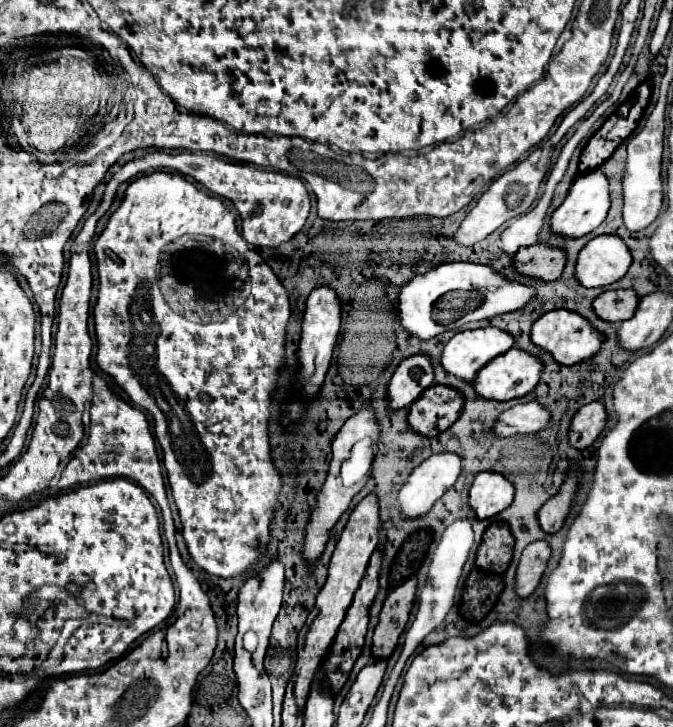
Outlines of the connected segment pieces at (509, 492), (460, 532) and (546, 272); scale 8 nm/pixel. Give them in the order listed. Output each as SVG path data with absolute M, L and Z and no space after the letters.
M479 473L475 475L469 489L469 507L473 509L475 519L489 519L503 509L507 509L513 501L513 485L501 477L499 473Z
M457 519L455 523L451 523L443 537L441 537L441 543L439 547L435 549L435 555L433 555L433 561L431 561L431 567L429 567L429 575L427 575L427 581L419 593L419 611L417 611L417 617L415 621L411 623L411 627L407 629L405 633L405 643L403 643L403 649L407 647L419 647L423 643L423 639L437 627L443 623L447 611L451 609L453 605L453 595L455 595L455 589L457 589L457 581L459 581L459 575L461 575L461 569L469 557L469 551L471 551L471 545L473 545L473 529L471 529L471 523L465 521L465 519Z
M533 245L527 249L519 249L511 263L517 273L549 283L561 277L561 271L565 267L565 253L547 245Z

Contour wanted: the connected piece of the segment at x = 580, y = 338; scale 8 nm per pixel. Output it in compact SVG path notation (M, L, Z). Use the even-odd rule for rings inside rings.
M567 309L549 311L543 317L539 317L531 327L531 341L539 349L547 351L559 365L581 363L583 359L595 355L603 345L603 337L591 327L591 323L587 319L583 319L581 315L567 311Z

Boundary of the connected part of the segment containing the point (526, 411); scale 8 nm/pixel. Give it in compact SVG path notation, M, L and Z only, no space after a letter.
M537 401L521 403L503 411L497 417L493 425L493 435L511 437L517 433L537 433L539 429L549 425L549 419L551 419L551 413L543 409L543 405L539 405Z

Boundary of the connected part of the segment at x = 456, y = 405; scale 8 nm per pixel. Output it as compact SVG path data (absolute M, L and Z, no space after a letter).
M431 385L409 407L409 427L427 437L435 437L449 429L463 409L463 397L459 391L445 385Z

